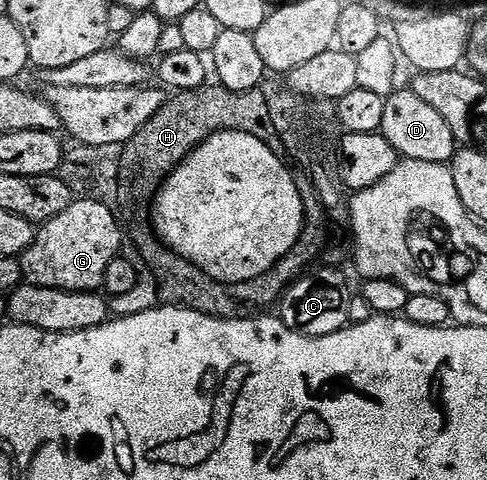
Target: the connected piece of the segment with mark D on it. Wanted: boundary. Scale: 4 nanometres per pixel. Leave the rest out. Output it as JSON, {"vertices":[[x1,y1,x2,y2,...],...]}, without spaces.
{"vertices":[[409,87,396,88,386,99,379,132,389,139,389,147,396,149,400,158,409,161,447,165,457,152,457,142,445,118]]}

